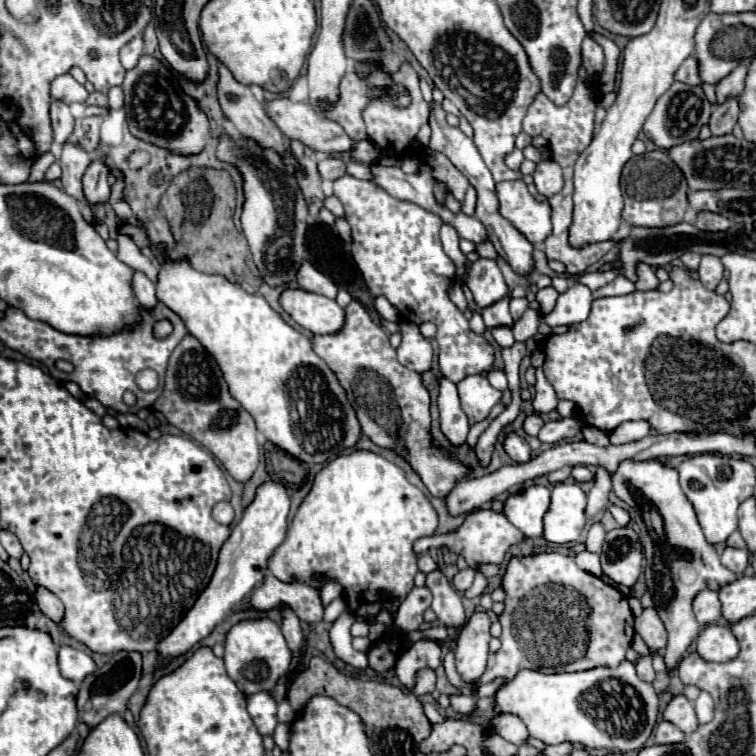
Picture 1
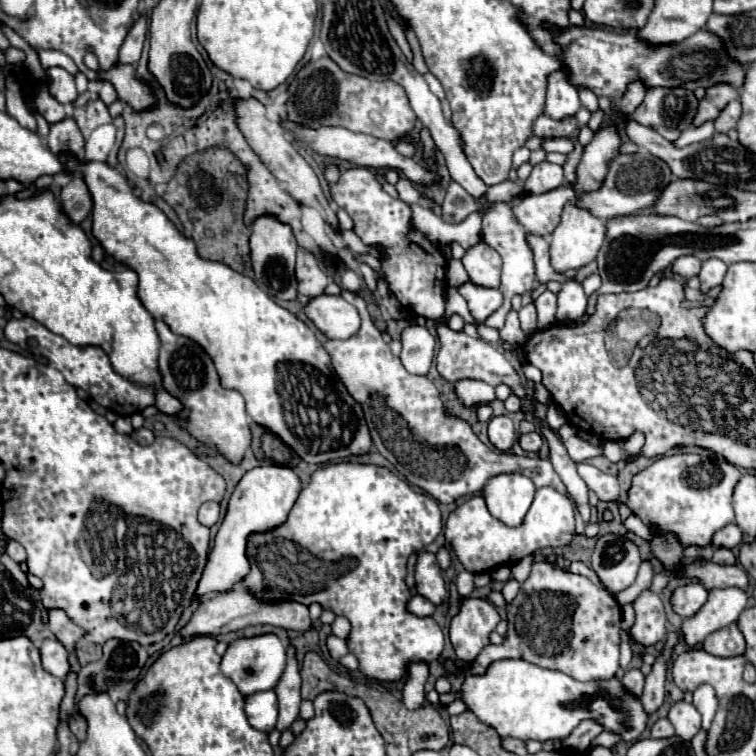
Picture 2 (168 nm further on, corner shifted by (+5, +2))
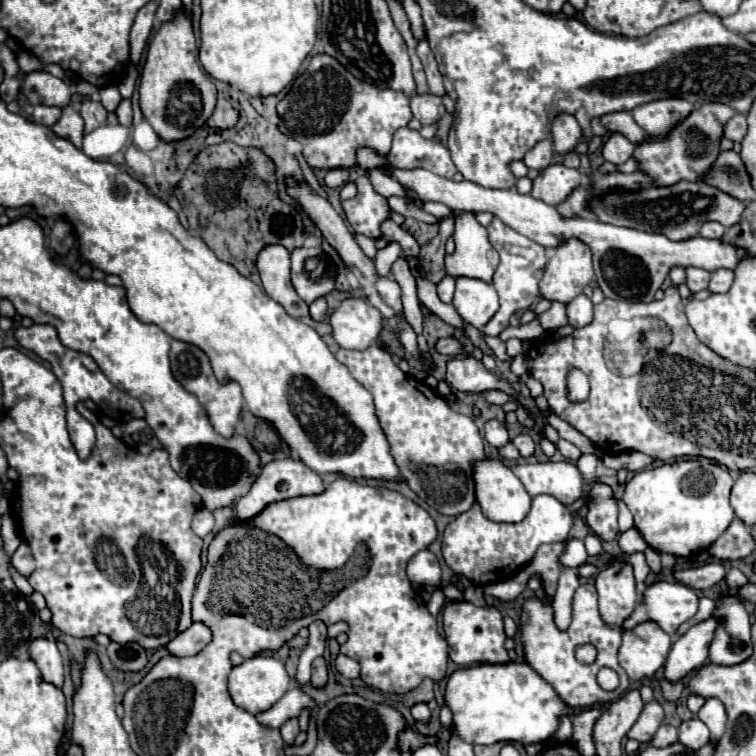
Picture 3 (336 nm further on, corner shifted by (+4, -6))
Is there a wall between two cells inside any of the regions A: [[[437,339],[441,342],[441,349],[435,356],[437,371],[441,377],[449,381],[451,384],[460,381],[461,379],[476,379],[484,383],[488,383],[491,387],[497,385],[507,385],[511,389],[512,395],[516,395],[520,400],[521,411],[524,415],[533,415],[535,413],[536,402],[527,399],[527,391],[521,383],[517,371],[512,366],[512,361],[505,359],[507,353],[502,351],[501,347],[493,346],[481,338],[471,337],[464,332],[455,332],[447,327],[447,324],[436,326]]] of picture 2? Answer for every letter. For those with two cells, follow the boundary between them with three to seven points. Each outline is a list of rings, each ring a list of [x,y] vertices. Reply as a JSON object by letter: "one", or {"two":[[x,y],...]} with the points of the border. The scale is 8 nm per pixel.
{"A":"one"}

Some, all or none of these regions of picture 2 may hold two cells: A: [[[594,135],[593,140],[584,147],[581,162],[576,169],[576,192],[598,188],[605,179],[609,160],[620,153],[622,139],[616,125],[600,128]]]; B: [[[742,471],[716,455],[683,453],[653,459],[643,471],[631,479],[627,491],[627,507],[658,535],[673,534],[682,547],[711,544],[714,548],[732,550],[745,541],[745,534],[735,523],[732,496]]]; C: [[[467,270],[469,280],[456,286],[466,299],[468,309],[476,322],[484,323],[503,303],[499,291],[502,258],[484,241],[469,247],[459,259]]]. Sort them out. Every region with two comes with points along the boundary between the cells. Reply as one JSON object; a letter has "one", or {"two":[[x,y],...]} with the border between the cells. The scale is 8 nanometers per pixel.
{"A":"one","B":{"two":[[734,522],[729,522],[722,526],[712,536],[710,543]]},"C":{"two":[[469,280],[482,286],[497,288]]}}

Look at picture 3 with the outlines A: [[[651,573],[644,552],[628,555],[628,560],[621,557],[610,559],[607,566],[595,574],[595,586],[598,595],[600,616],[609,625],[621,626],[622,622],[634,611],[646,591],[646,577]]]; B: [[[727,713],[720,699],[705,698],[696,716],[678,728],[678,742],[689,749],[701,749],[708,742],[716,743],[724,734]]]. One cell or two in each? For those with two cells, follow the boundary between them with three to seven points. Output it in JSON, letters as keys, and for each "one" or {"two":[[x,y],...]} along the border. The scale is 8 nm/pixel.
{"A":{"two":[[627,560],[632,568],[635,593],[639,599]]},"B":{"two":[[696,716],[705,724],[709,741]]}}

